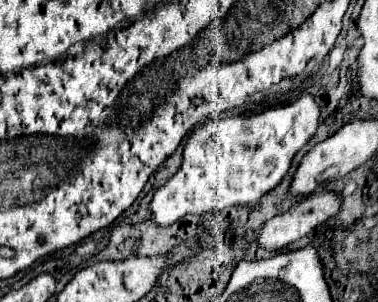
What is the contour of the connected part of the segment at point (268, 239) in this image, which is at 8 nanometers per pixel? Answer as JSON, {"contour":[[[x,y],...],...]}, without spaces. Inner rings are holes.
{"contour":[[[316,192],[288,212],[268,220],[256,232],[256,246],[262,250],[280,250],[324,224],[338,212],[338,208],[340,198],[334,192]]]}

